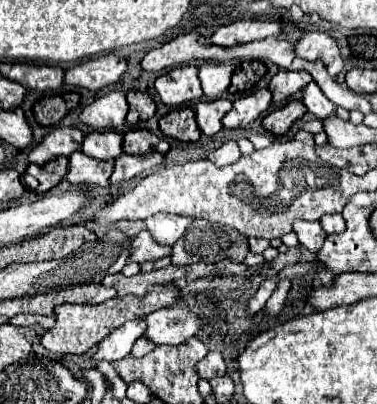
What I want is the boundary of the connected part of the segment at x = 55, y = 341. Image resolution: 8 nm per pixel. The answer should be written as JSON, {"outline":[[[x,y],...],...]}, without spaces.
{"outline":[[[160,284],[160,286],[150,286],[150,290],[142,298],[130,294],[126,298],[112,298],[102,304],[60,304],[54,308],[56,312],[54,328],[46,330],[40,336],[40,340],[42,340],[42,346],[48,348],[50,352],[86,354],[92,346],[96,346],[102,338],[106,338],[114,328],[122,326],[126,320],[144,318],[158,308],[172,306],[176,298],[178,298],[178,290],[172,284]]]}

